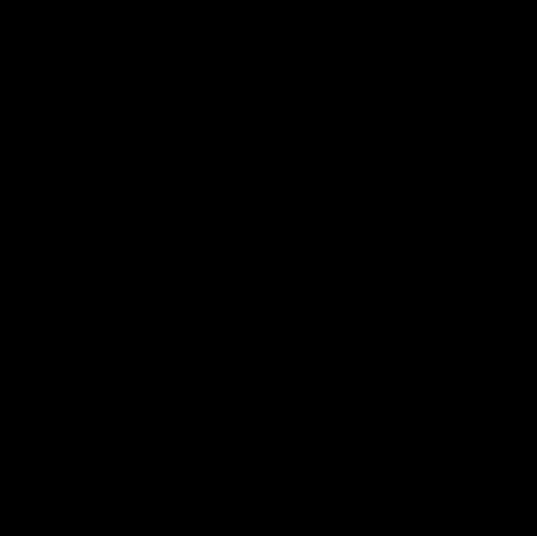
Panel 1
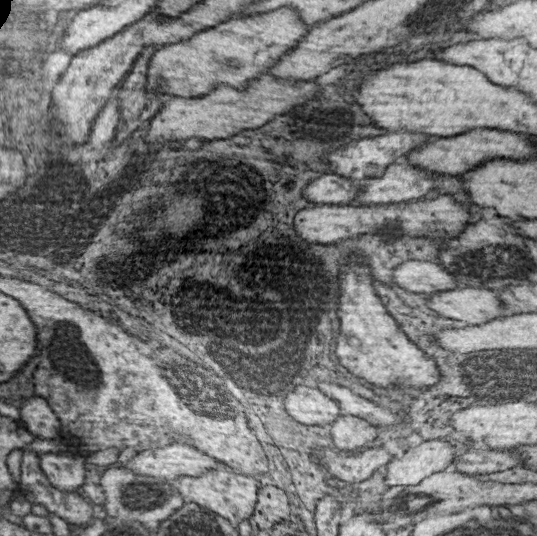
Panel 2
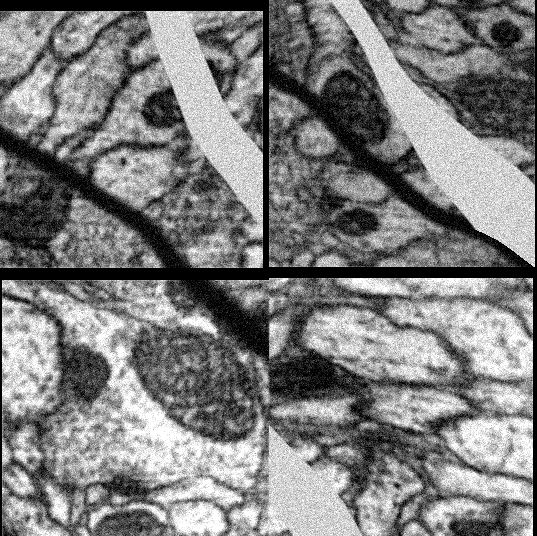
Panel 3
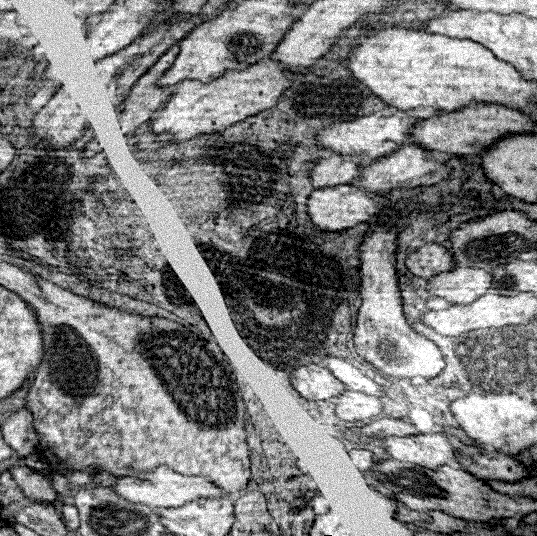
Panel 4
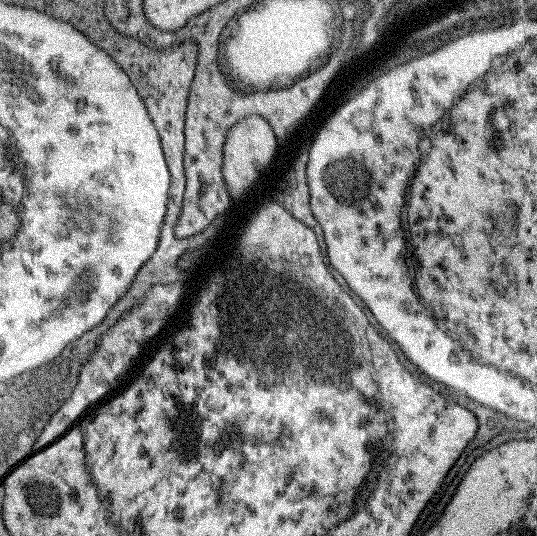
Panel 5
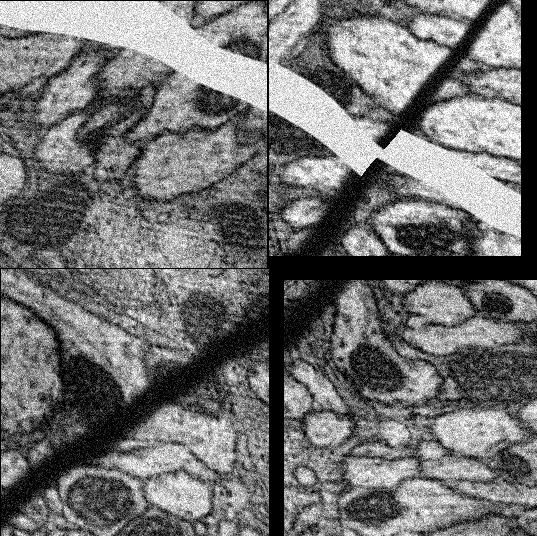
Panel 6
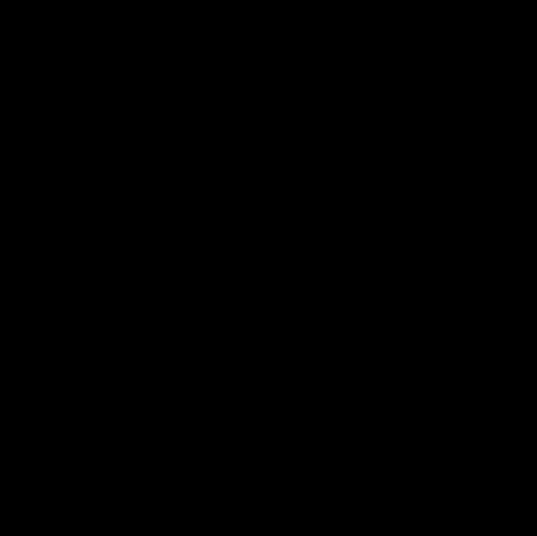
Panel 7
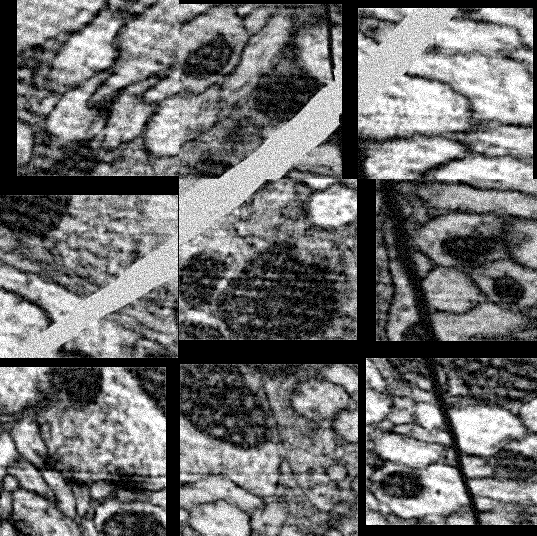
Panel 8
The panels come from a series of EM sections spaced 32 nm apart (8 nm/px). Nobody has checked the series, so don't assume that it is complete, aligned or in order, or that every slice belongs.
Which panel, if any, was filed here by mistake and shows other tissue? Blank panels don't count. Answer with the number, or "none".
5

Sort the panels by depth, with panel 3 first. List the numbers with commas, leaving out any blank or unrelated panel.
3, 8, 6, 4, 2

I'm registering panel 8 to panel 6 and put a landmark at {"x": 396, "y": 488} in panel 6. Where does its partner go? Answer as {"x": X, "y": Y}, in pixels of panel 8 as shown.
{"x": 429, "y": 470}

